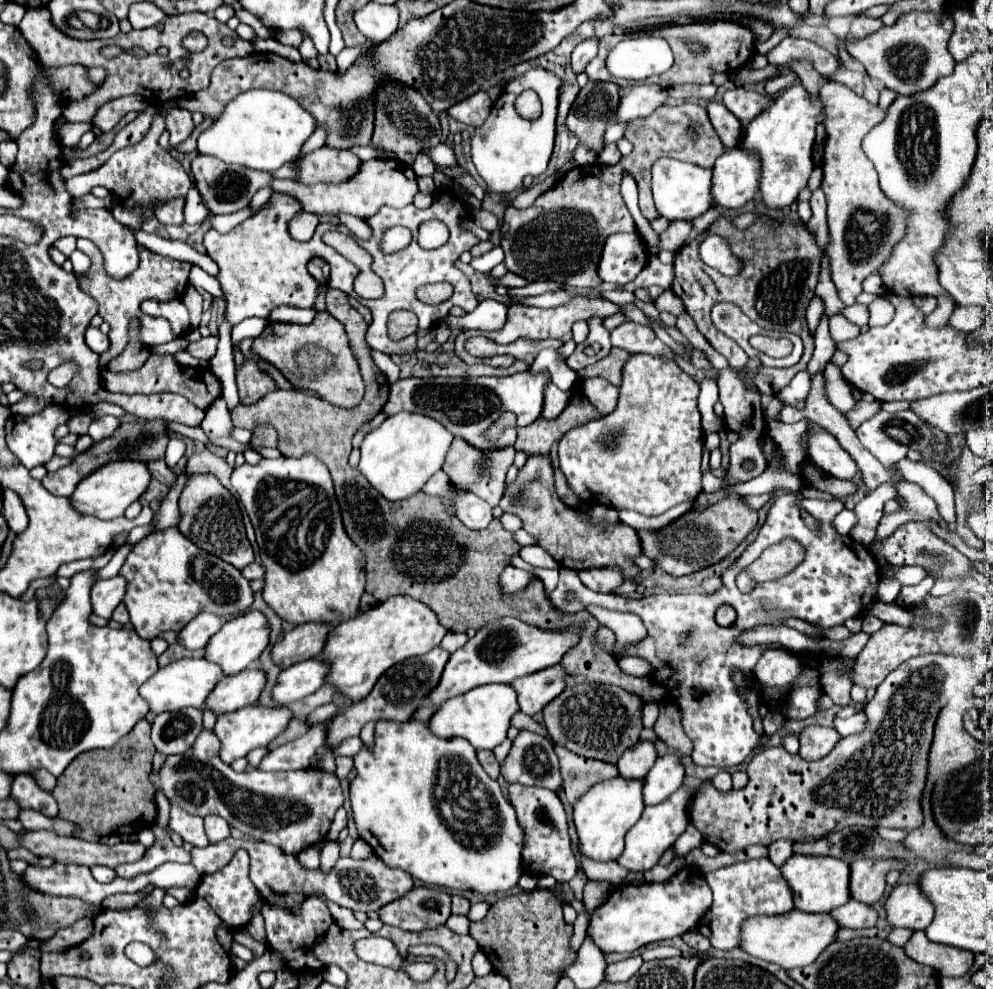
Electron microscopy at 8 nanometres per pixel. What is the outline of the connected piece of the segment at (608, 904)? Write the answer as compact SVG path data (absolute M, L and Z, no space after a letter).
M684 866L670 880L660 884L616 886L610 896L592 912L588 932L602 952L632 954L644 944L674 938L696 928L698 920L704 916L704 912L708 912L710 906L712 890L704 880L704 874L696 872L696 868Z

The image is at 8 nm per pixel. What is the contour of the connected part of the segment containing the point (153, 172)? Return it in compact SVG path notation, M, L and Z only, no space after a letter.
M166 100L166 104L156 104L152 126L150 126L148 134L140 140L140 144L126 146L126 148L118 150L104 166L66 180L66 190L72 196L84 196L94 186L106 186L110 192L114 192L120 198L120 202L124 206L142 204L144 206L144 218L152 216L152 208L150 208L152 200L168 200L168 198L184 196L188 192L188 188L192 186L188 174L184 172L182 164L170 156L168 150L162 150L158 146L158 138L166 130L166 124L164 124L166 106L176 106L176 100Z

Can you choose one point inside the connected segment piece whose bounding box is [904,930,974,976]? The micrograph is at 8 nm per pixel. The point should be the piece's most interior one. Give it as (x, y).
(948, 961)

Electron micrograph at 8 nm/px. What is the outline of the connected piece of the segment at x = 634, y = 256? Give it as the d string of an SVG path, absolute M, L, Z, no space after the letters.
M638 232L630 234L612 234L606 240L602 260L600 260L600 278L612 284L632 282L646 266L644 256L648 248Z

